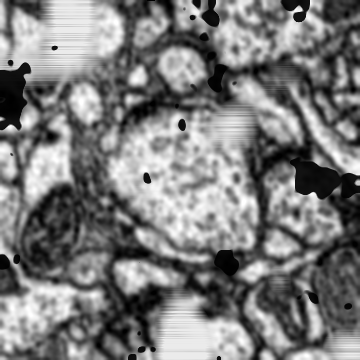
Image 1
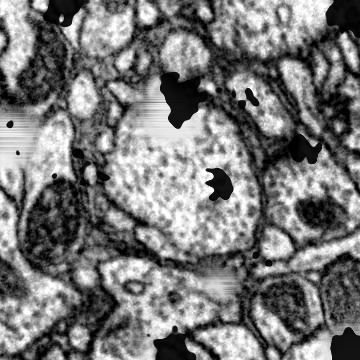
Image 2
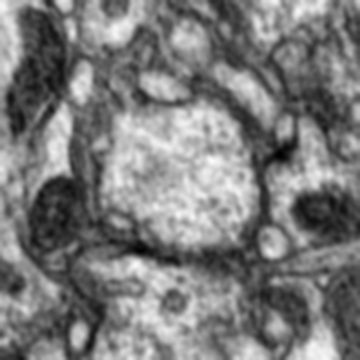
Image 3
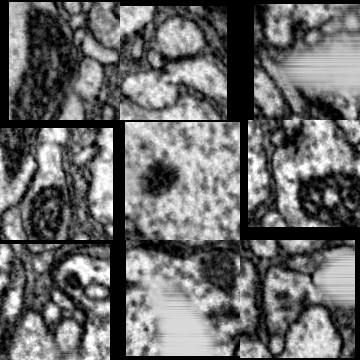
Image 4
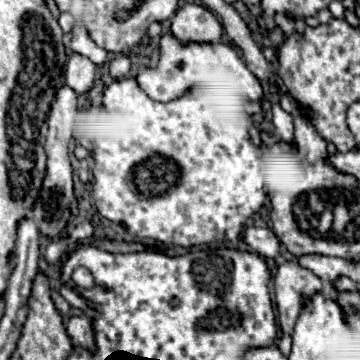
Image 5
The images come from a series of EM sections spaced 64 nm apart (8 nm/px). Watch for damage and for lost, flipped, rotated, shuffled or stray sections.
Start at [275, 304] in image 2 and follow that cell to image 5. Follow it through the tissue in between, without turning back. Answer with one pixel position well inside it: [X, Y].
[295, 284]

